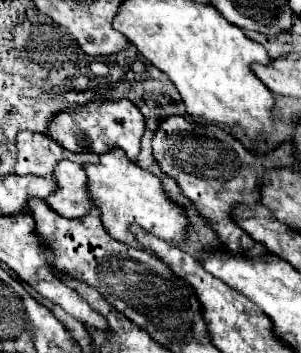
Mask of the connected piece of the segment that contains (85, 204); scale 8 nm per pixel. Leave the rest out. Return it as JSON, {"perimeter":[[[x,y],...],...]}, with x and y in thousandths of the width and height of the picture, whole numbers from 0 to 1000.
{"perimeter":[[[206,453],[179,482],[179,504],[193,538],[153,567],[173,595],[213,618],[266,618],[312,589],[292,555],[292,499],[266,465]]]}

